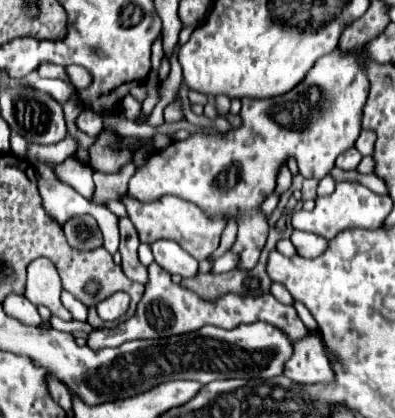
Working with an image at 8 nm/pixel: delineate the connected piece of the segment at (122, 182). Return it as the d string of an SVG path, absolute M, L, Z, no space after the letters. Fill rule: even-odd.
M127 164L123 166L121 172L117 174L93 174L93 182L95 182L95 192L93 192L93 200L97 204L109 202L109 200L117 200L121 202L123 196L127 194L127 184L131 180L135 172L135 164Z

